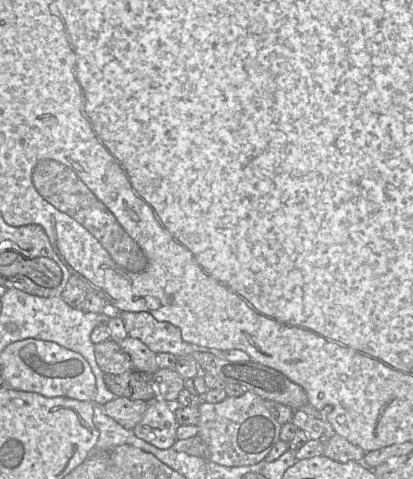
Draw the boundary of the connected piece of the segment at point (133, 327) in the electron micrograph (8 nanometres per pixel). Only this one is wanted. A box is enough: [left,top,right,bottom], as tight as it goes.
[116,312,196,357]

